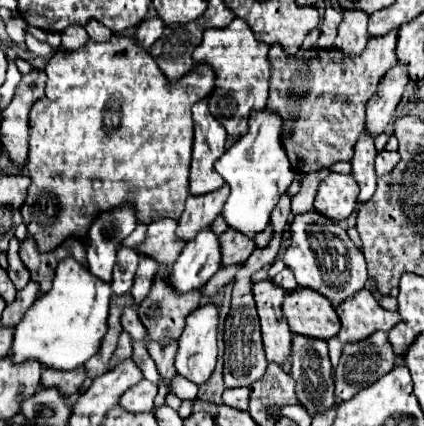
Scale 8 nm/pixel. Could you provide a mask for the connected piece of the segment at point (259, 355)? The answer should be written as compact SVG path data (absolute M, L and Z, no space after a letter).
M284 193L280 197L280 201L276 203L272 215L270 215L270 225L274 229L272 239L270 239L270 247L264 249L256 249L246 265L236 273L236 283L234 283L234 291L232 291L232 309L230 315L226 319L226 331L224 331L224 383L226 387L250 387L256 379L260 379L264 375L264 369L268 365L266 361L266 353L264 353L264 345L262 345L262 337L260 337L260 321L258 321L258 313L254 307L254 297L252 297L252 273L262 269L264 265L268 265L270 261L274 261L280 253L280 243L282 243L282 231L288 225L290 219L290 195Z

